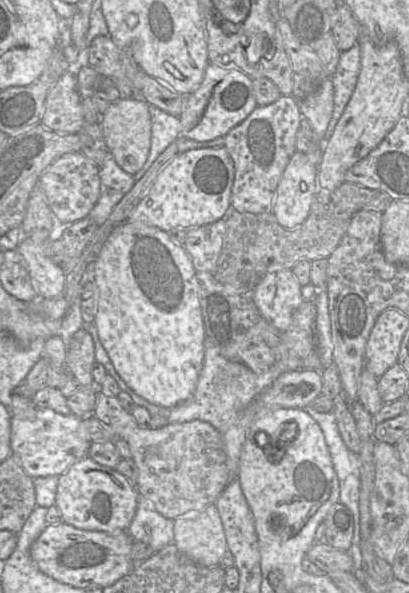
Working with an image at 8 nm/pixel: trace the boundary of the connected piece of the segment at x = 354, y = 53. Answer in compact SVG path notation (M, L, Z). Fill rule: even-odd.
M358 42L349 50L342 51L335 72L331 75L334 87L332 117L322 139L322 152L334 132L334 128L349 102L361 70L361 53Z

